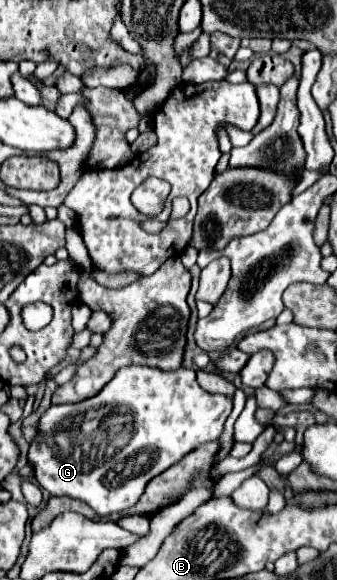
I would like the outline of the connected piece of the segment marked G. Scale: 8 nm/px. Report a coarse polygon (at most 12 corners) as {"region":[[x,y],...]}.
{"region":[[122,367],[52,405],[28,461],[98,515],[216,441],[232,399]]}

